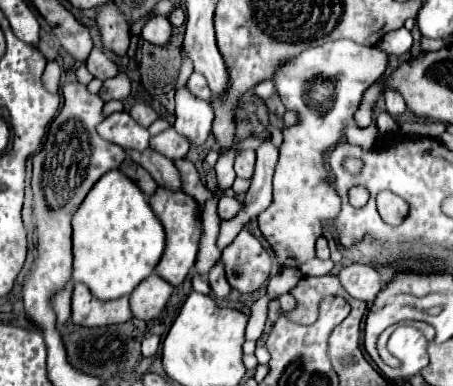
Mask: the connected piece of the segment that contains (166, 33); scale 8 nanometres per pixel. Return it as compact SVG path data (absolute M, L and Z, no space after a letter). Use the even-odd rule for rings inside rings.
M150 16L141 31L141 37L153 45L167 45L173 37L171 23L163 16Z

